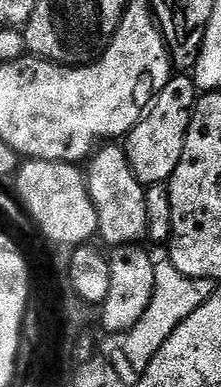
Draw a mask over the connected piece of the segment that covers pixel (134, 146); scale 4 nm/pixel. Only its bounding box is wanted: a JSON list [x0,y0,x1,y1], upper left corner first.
[122,74,197,184]

